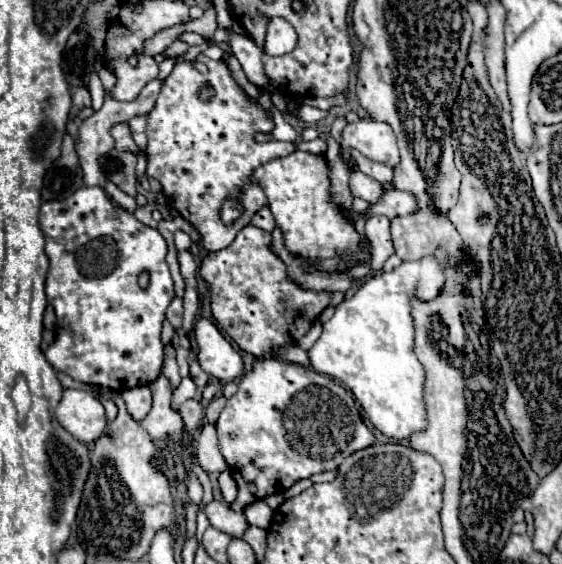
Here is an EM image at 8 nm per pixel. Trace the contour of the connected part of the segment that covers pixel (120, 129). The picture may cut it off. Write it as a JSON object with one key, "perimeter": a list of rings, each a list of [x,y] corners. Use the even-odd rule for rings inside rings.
{"perimeter":[[[124,124],[114,126],[114,128],[112,128],[112,136],[114,136],[114,140],[116,140],[116,148],[118,148],[118,150],[130,150],[130,152],[138,154],[138,148],[136,148],[136,144],[134,144],[134,140],[132,140],[132,134],[130,134],[128,126],[124,126]]]}

